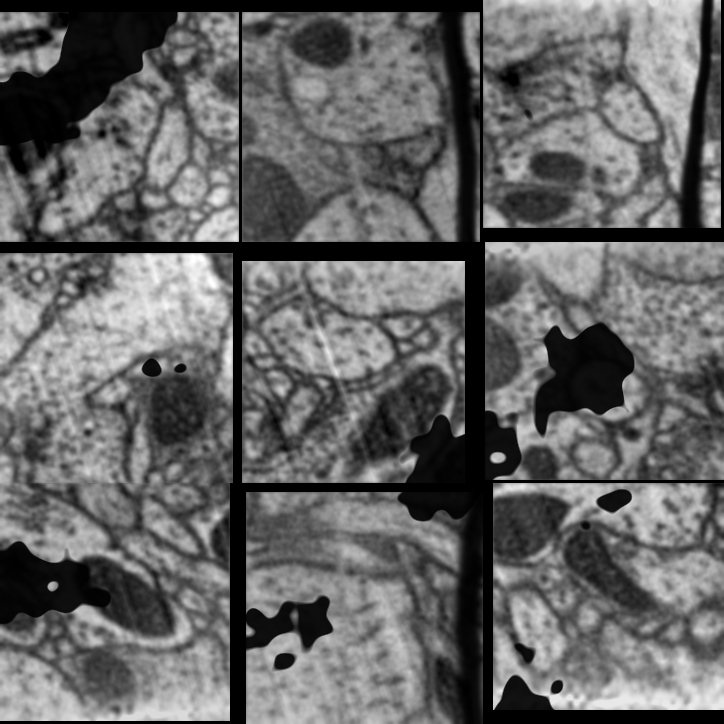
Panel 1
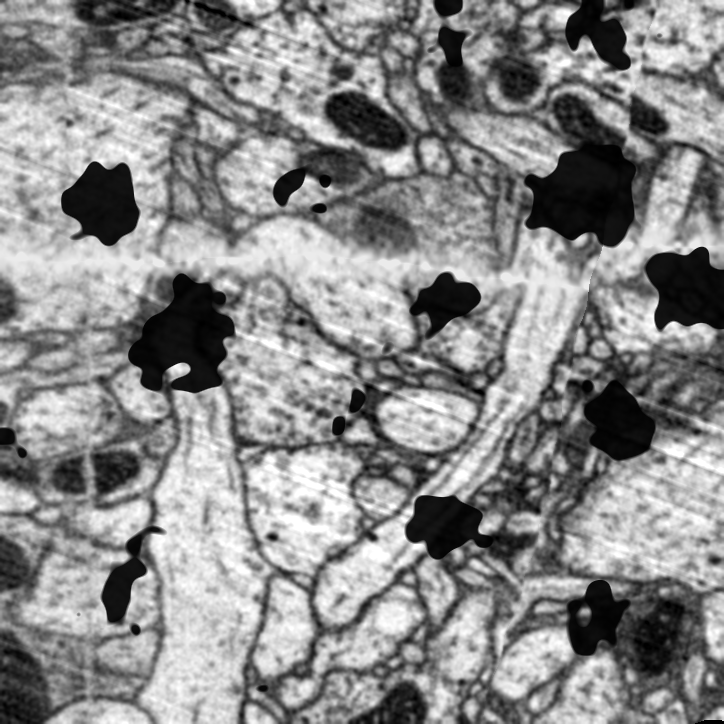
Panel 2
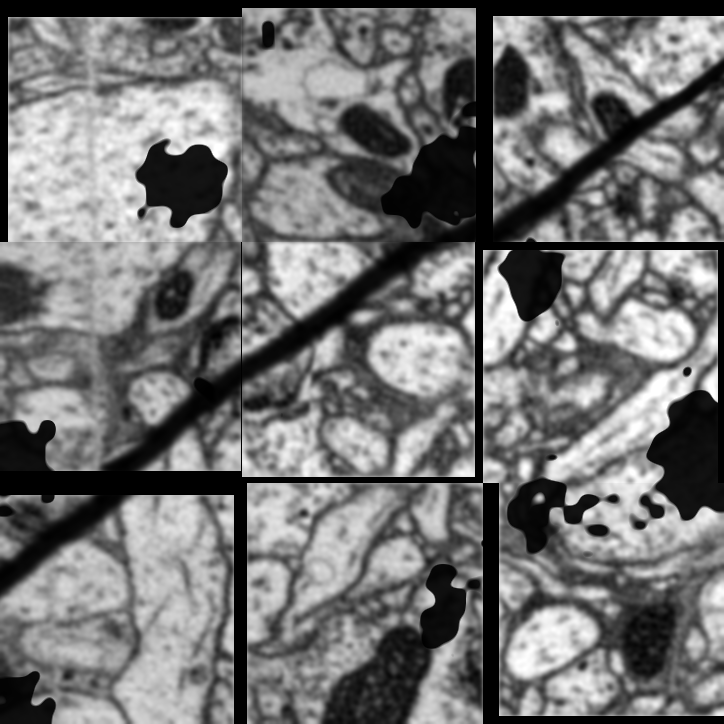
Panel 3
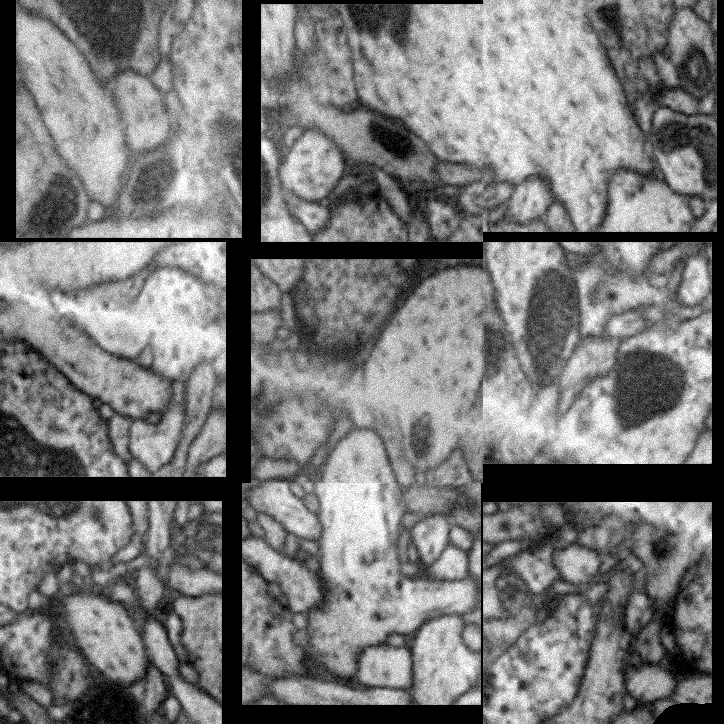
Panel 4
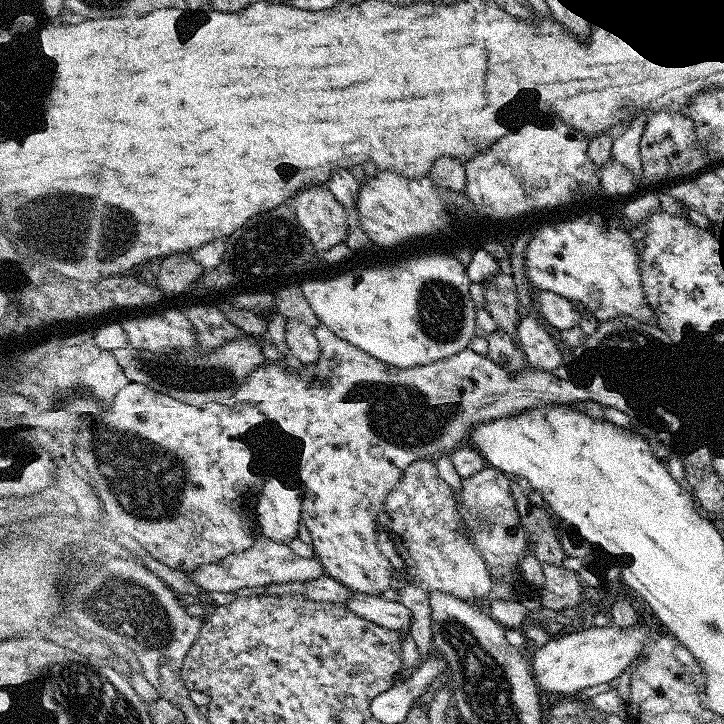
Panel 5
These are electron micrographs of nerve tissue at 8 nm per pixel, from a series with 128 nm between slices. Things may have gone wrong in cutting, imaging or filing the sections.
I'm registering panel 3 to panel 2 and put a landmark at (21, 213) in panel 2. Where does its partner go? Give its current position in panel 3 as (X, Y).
(50, 235)

